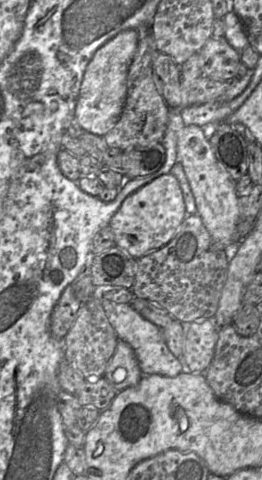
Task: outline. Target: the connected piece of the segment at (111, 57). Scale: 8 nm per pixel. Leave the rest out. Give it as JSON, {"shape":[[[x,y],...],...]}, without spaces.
{"shape":[[[127,29],[108,40],[94,53],[86,67],[74,113],[85,131],[104,136],[119,120],[127,97],[128,69],[137,46],[137,30]]]}

